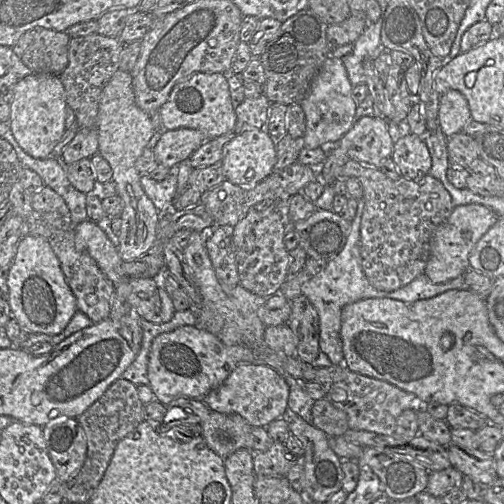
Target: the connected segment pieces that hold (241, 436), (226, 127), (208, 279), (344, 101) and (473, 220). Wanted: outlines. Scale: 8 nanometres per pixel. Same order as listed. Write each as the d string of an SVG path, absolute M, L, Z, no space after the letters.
M211 411L208 418L199 424L209 448L223 459L241 448L251 447L253 426L239 414Z
M198 72L178 82L159 112L162 124L167 130L196 129L205 135L206 140L233 132L236 125L235 109L223 73Z
M211 227L202 232L193 231L188 245L183 249L183 255L191 269L195 282L202 296L199 307L191 307L195 312L197 321L195 327L208 331L227 346L253 344L264 339L266 325L261 318L261 305L263 299L246 290L240 284L231 292L225 292L218 281L208 255L206 240Z
M329 55L300 103L306 116L306 130L303 137L305 148L315 149L324 144L334 144L351 129L356 121L357 108L352 91L353 85L344 63Z
M465 204L454 207L446 221L433 232L424 274L435 284L445 283L464 275L471 269L469 258L476 243L498 218L495 212L482 204Z

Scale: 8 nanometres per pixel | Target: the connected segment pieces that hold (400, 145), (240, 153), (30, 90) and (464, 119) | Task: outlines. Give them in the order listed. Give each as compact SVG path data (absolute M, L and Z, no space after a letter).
M402 132L394 143L390 157L396 164L401 176L420 180L430 174L432 158L428 147L420 137L411 132Z
M266 129L237 134L222 150L226 180L241 188L254 188L273 173L277 161L275 143Z
M32 73L18 80L10 103L9 127L19 146L30 156L46 159L63 136L66 126L64 86L59 75Z
M452 89L440 96L439 126L445 136L461 132L470 120L469 104L461 92Z

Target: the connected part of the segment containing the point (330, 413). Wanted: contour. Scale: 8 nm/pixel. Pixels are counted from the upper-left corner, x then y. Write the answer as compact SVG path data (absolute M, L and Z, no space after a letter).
M323 398L312 406L312 425L328 437L343 436L349 429L347 414Z

